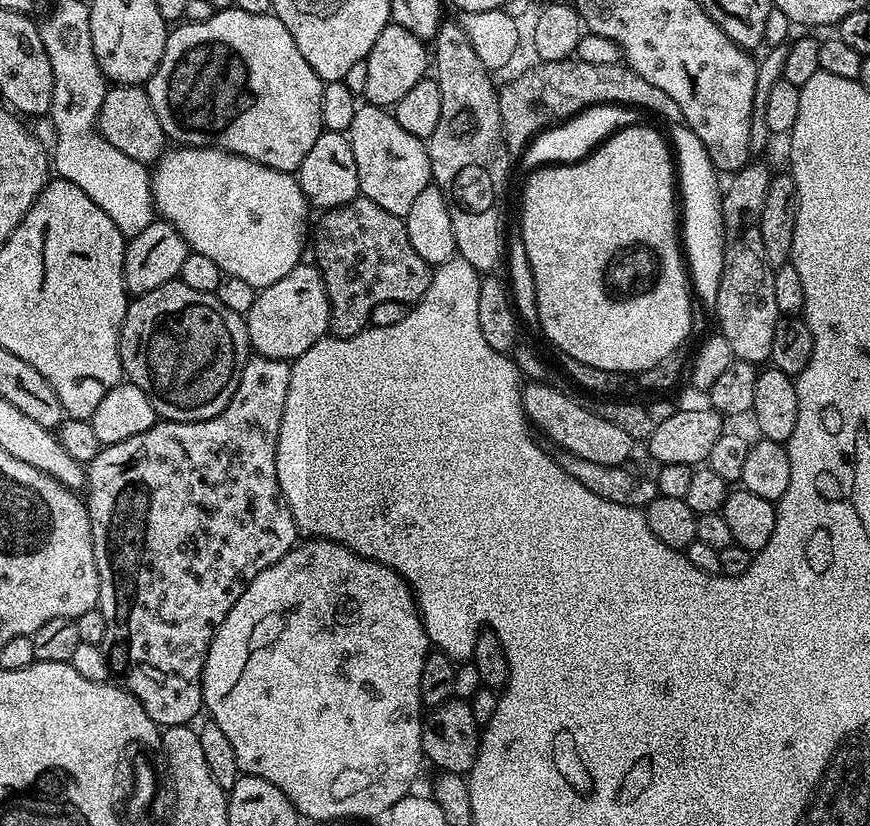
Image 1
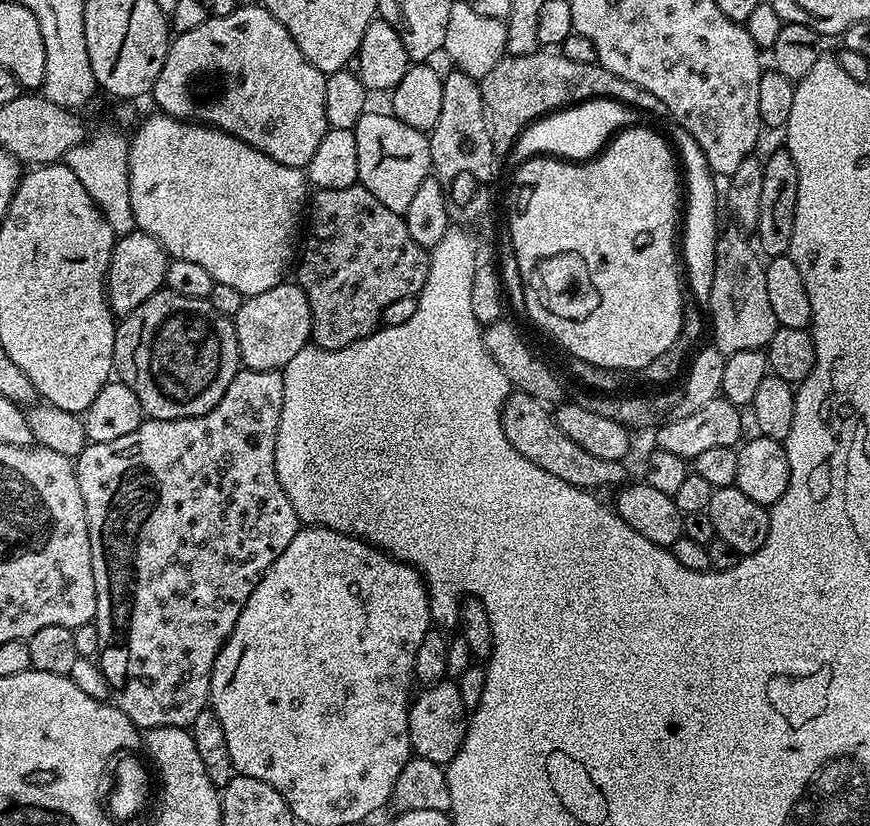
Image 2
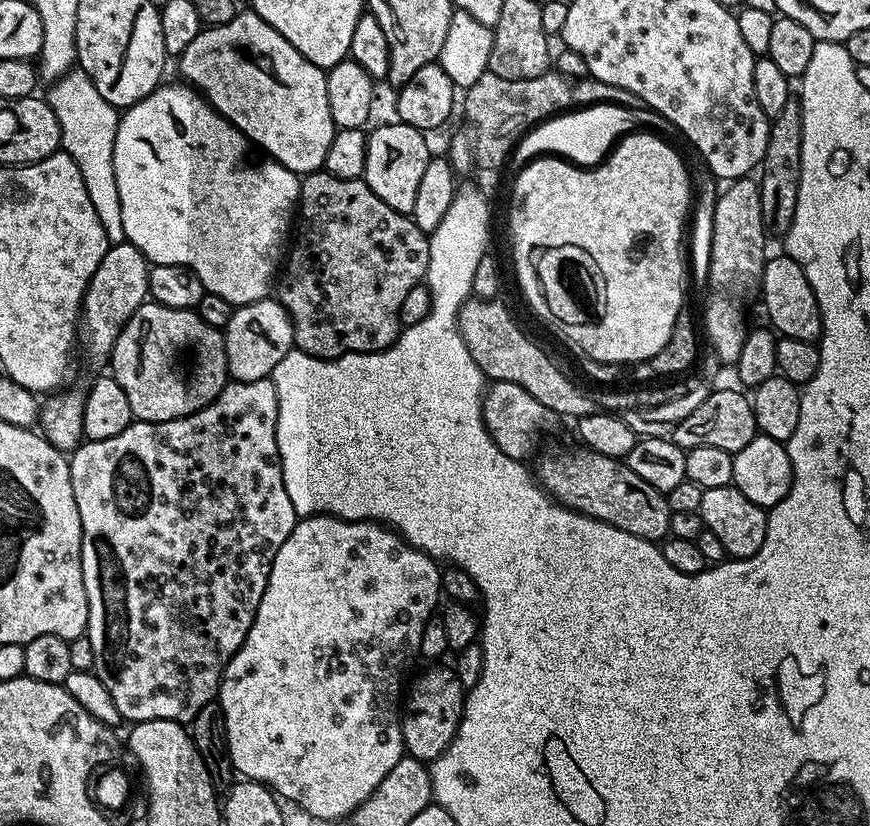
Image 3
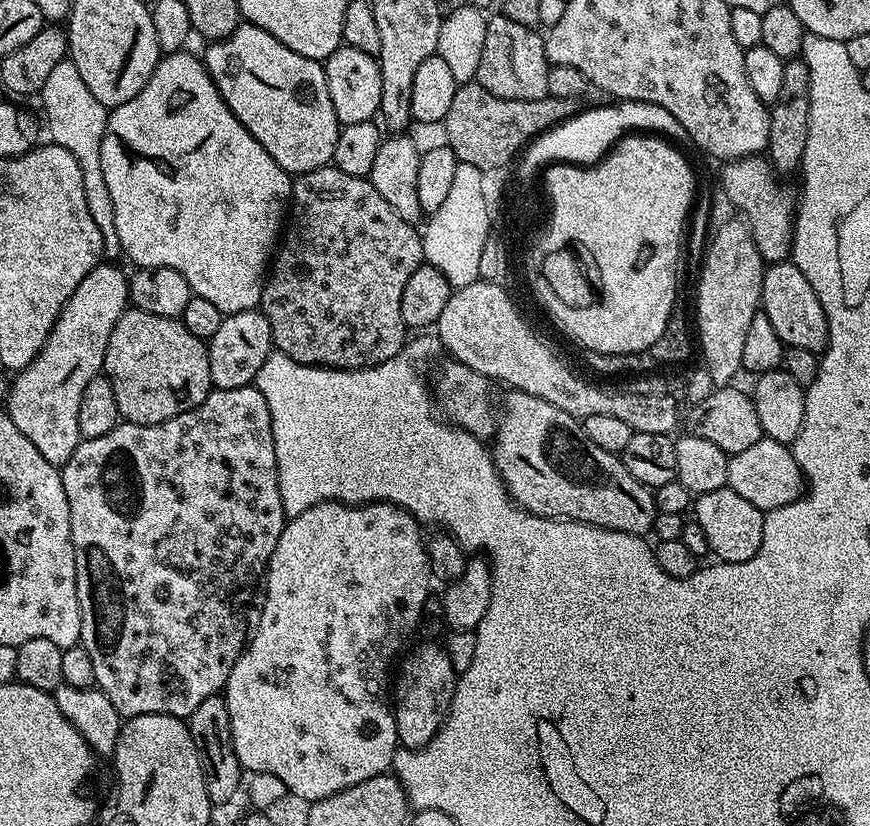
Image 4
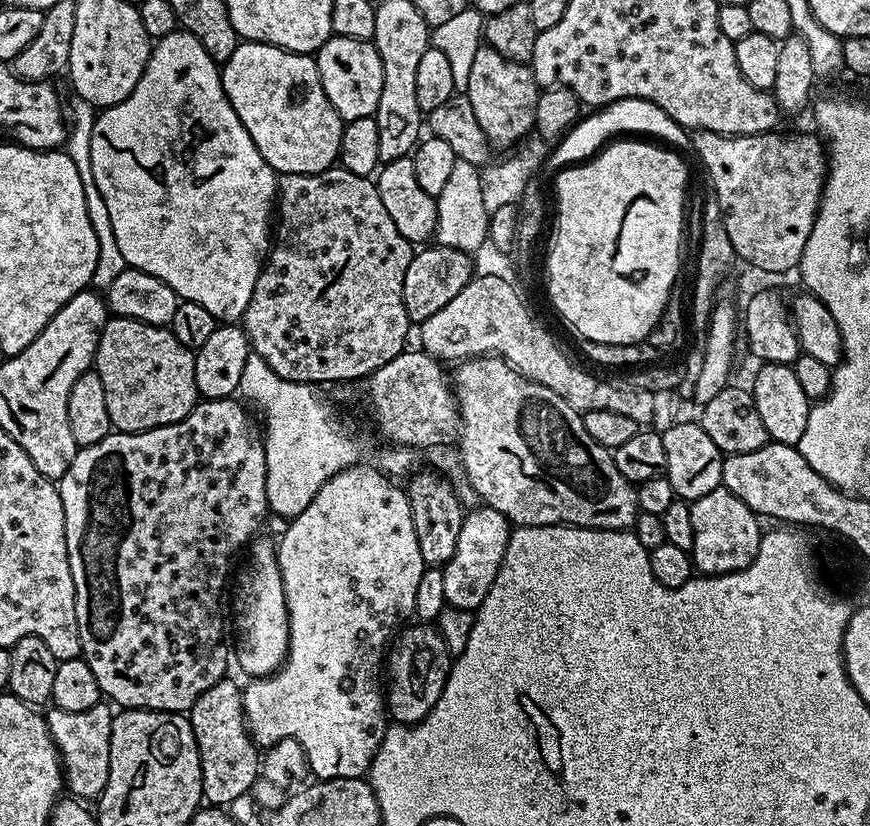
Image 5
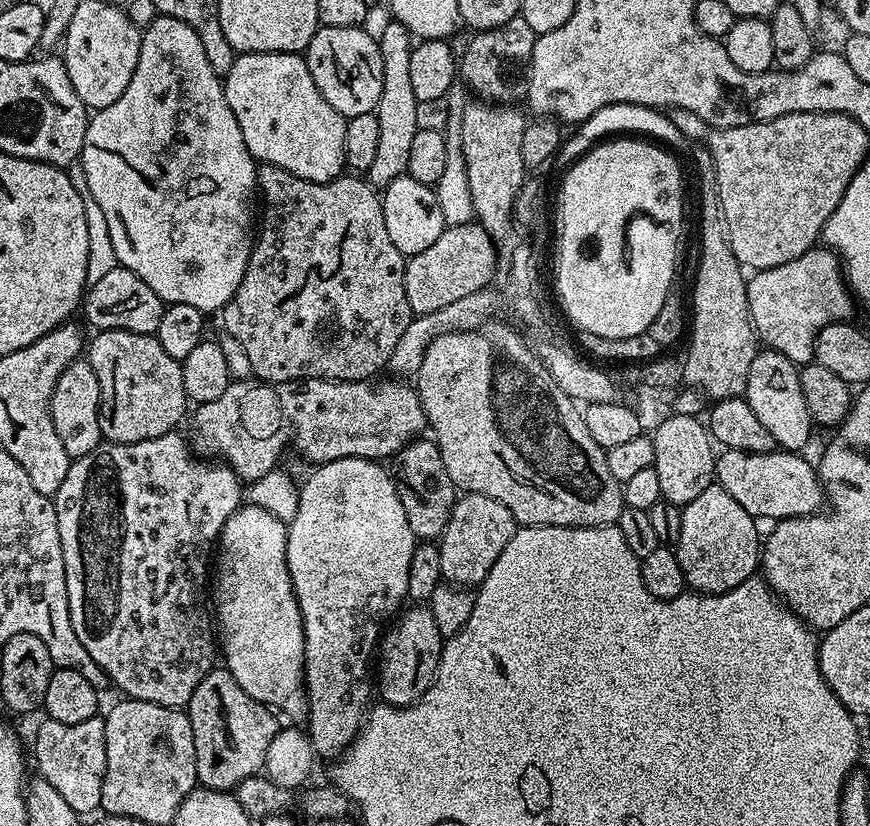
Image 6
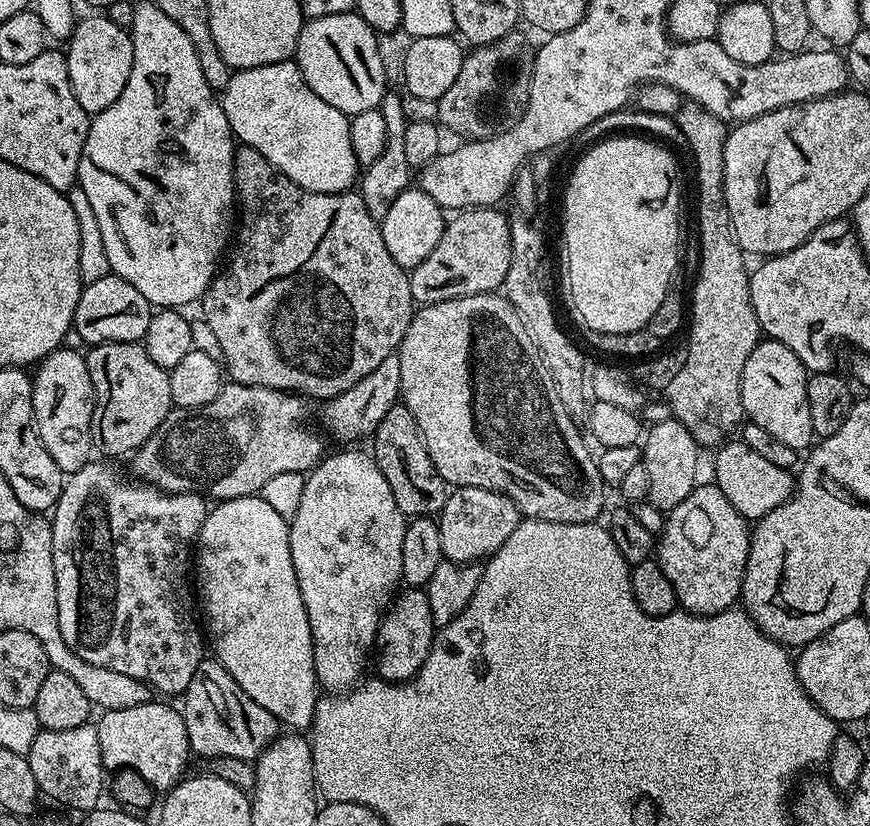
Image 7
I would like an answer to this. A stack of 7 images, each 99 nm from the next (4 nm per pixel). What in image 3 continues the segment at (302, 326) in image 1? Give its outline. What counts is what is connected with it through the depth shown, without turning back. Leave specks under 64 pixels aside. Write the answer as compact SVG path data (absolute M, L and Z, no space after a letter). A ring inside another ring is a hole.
M276 298L239 305L222 331L228 374L232 380L258 382L269 379L274 366L278 366L278 362L282 362L282 358L286 358L286 354L294 348L292 319Z

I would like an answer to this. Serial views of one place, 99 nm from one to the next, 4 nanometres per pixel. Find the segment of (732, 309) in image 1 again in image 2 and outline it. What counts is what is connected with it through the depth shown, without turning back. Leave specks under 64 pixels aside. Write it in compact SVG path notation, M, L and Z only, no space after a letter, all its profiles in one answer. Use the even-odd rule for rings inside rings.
M731 227L725 232L723 229L716 241L714 282L710 286L710 298L706 301L706 312L708 308L712 315L714 346L726 358L742 350L767 349L778 327L770 306L770 294L766 290L765 261L757 245L753 241L751 244L739 227Z

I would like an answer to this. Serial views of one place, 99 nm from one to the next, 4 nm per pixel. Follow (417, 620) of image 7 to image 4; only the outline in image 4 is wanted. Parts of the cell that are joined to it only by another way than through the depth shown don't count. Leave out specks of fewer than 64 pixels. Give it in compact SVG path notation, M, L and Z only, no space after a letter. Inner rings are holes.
M436 642L420 644L408 657L404 669L394 680L394 711L396 713L396 739L400 748L421 748L438 734L452 704L458 673L450 666L450 658Z

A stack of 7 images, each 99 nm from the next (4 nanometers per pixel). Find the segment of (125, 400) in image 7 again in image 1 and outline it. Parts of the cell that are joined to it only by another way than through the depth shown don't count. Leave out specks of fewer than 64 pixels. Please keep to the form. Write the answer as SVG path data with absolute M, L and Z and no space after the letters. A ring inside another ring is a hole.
M178 278L135 297L120 327L120 364L127 383L147 394L161 421L198 422L217 416L234 398L249 355L247 319L222 306L214 292L194 290Z

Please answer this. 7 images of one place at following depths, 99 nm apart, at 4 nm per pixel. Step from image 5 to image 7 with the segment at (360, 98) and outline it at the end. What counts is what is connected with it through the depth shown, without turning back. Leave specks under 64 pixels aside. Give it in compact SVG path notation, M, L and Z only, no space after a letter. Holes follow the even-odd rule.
M355 10L346 14L330 14L326 18L314 18L308 20L300 31L294 63L302 70L310 90L314 90L322 102L330 102L330 106L342 110L345 116L351 118L362 114L362 110L379 108L384 101L384 60L380 57L380 44L376 40L379 40L377 33Z

